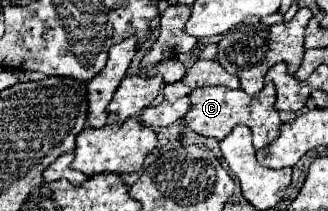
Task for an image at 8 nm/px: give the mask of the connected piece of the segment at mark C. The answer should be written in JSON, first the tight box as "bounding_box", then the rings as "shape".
{"bounding_box":[185,82,281,150],"shape":[[[273,82],[265,84],[265,88],[257,96],[249,96],[243,90],[231,90],[225,86],[205,86],[205,88],[195,88],[189,94],[189,98],[191,98],[191,110],[187,112],[185,122],[193,132],[201,136],[223,140],[235,126],[243,124],[251,128],[257,150],[271,144],[279,136],[281,120],[279,120],[279,112],[273,106],[275,104]]]}

